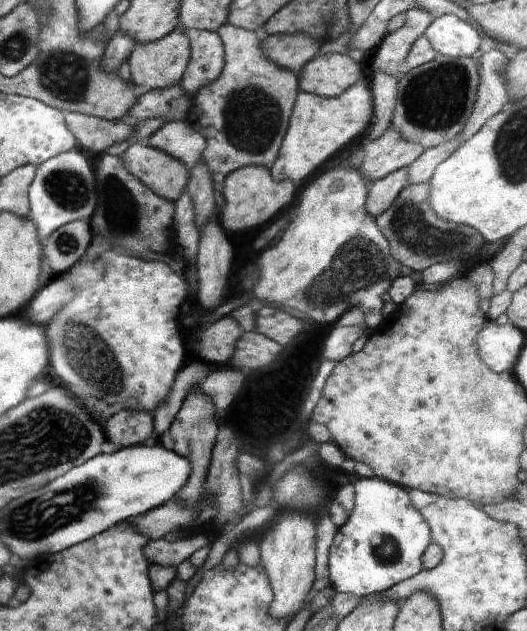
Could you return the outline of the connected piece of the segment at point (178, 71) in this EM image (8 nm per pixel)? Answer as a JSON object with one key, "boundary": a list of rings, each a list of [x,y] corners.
{"boundary":[[[178,26],[176,30],[154,42],[135,43],[128,59],[132,82],[136,84],[137,90],[152,91],[176,86],[184,78],[192,58],[192,45],[189,36],[180,28],[182,26]]]}

